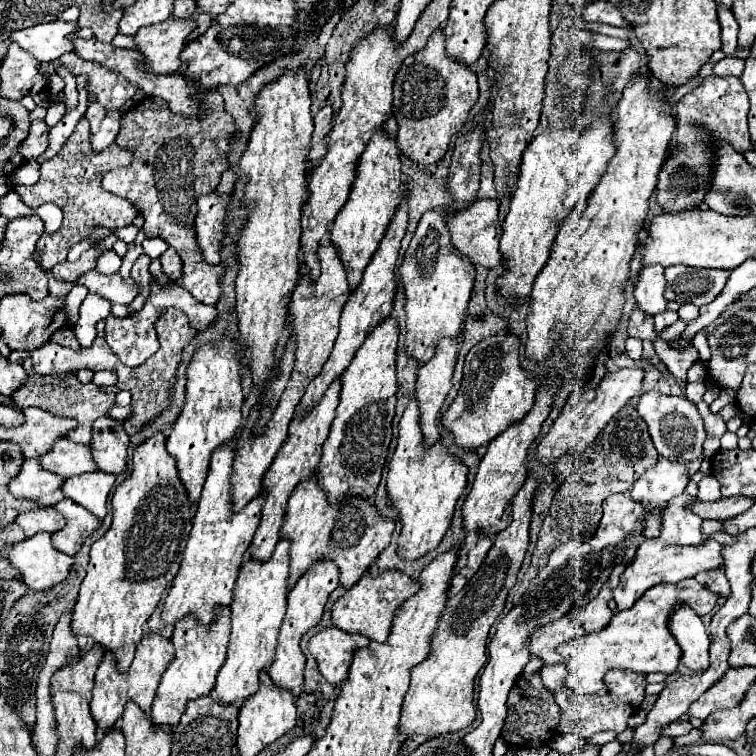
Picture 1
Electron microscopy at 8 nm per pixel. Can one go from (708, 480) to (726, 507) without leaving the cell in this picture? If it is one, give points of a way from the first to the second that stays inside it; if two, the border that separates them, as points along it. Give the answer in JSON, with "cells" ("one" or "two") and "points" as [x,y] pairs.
{"cells":"two","points":[[696,498],[704,501],[715,501],[721,499],[722,497]]}

